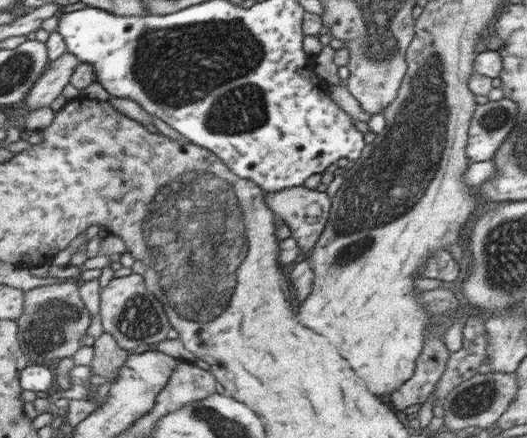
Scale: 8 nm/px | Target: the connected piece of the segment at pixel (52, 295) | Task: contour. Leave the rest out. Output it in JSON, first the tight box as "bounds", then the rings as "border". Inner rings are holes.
{"bounds":[17,282,90,365],"border":[[[62,282],[58,284],[38,286],[26,292],[25,312],[17,319],[22,347],[32,359],[29,365],[42,365],[48,360],[48,353],[58,349],[66,343],[66,325],[72,321],[82,319],[90,313],[88,305],[84,303],[81,287],[74,283]]]}

